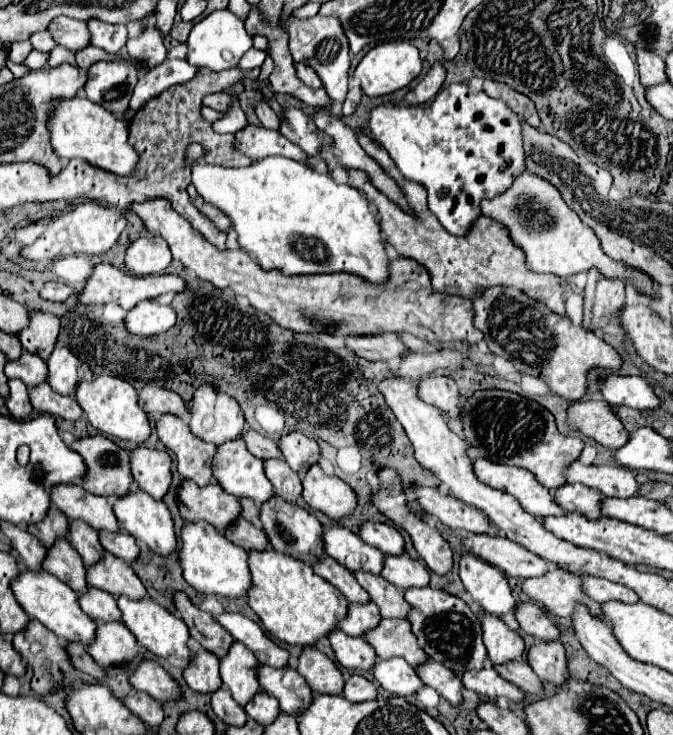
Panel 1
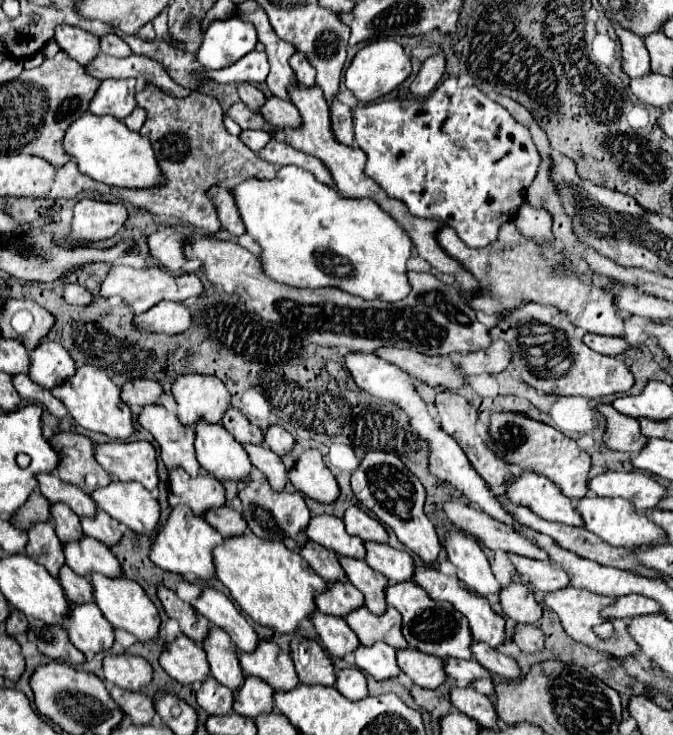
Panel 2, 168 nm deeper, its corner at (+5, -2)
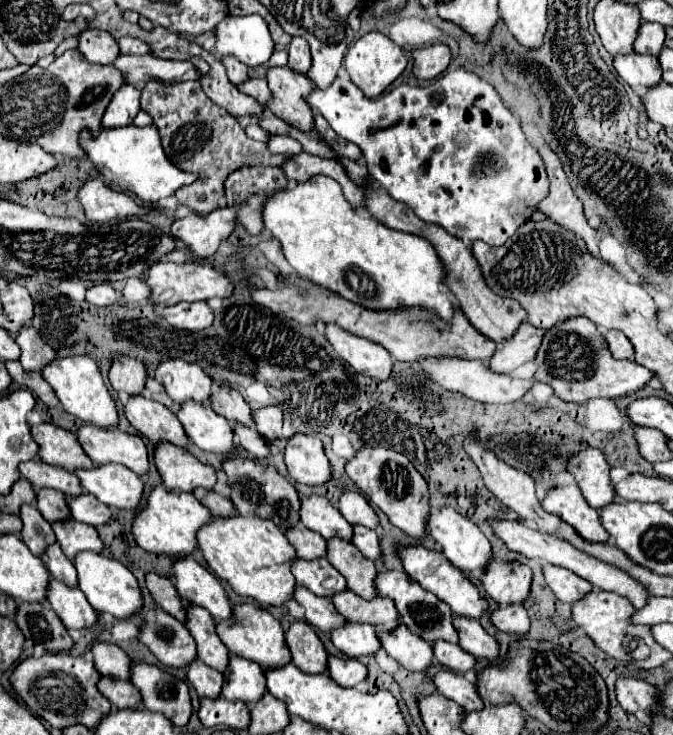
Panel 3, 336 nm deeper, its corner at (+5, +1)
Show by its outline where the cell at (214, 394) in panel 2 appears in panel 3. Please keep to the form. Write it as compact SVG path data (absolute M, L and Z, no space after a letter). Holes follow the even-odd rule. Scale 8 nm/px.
M167 359L157 367L155 379L163 383L167 395L183 405L195 401L201 405L211 403L211 377L197 365L183 359Z

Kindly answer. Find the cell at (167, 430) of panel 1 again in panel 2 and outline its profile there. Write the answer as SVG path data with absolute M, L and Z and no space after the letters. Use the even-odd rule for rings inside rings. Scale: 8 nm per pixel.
M151 404L141 410L137 422L153 434L161 448L161 460L167 468L181 466L187 474L197 476L199 462L195 458L195 432L191 426L183 426L177 416L165 410L161 404Z

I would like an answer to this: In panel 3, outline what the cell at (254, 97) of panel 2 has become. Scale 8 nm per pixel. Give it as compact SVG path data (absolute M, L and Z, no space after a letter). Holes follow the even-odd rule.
M223 59L223 65L225 65L225 69L227 69L227 77L229 77L231 83L241 85L241 83L249 81L249 75L247 75L249 67L247 67L247 65L239 63L237 59Z

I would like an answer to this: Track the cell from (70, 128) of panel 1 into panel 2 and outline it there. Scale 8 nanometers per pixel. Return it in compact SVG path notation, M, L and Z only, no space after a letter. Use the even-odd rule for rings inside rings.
M87 112L69 126L63 146L65 152L71 154L73 160L77 160L79 170L101 184L131 190L159 188L165 184L163 172L159 170L149 138L141 136L139 132L131 132L121 120L109 116L95 116Z

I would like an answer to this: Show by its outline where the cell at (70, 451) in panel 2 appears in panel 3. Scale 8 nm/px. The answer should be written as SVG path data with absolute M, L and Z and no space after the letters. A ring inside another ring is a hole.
M41 423L41 425L33 425L31 427L33 439L39 443L39 459L45 461L47 465L55 465L55 467L63 467L67 471L75 471L75 469L93 469L97 467L87 453L79 447L75 433L61 429L57 425L51 423Z

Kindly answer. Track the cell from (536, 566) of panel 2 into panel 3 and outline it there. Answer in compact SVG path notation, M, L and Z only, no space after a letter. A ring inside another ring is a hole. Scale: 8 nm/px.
M545 565L543 577L545 577L547 585L551 587L551 591L555 593L555 597L565 603L575 601L575 599L579 599L579 595L585 595L587 591L593 589L591 583L587 583L585 579L579 579L569 569L555 567L555 565Z

